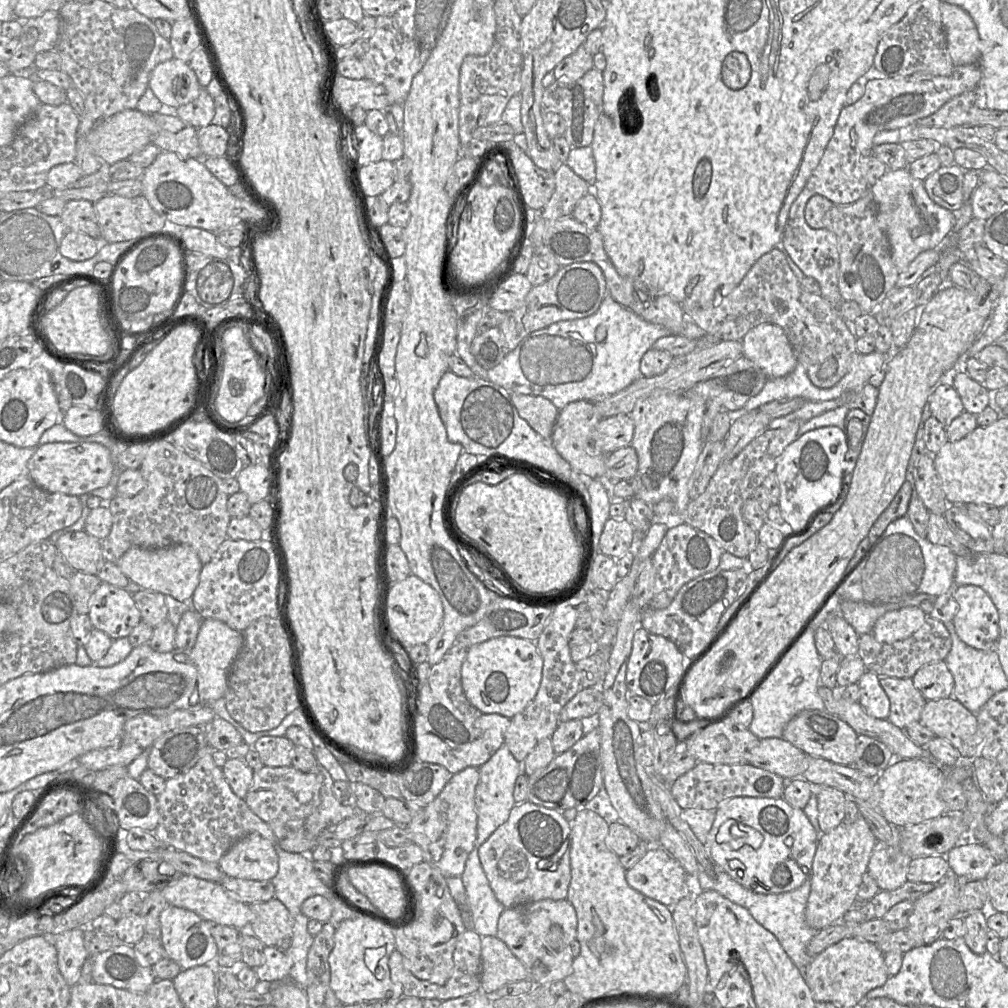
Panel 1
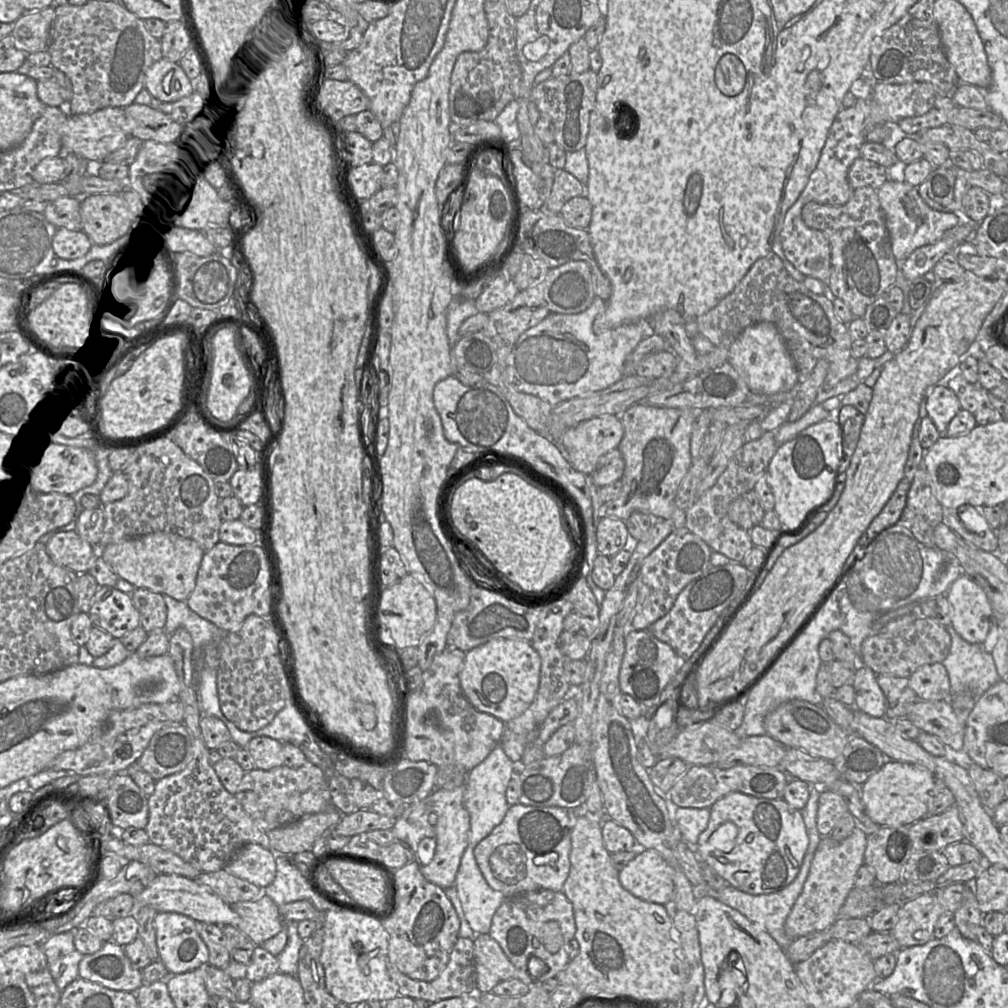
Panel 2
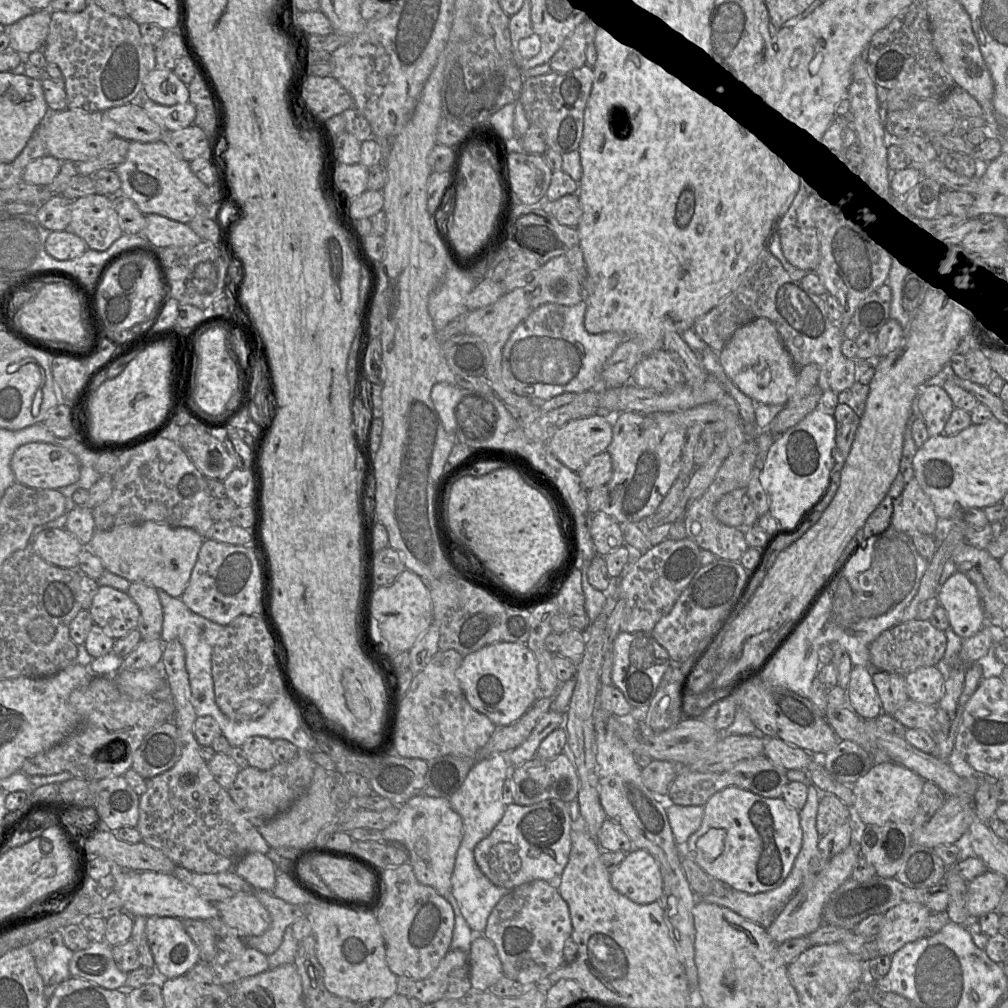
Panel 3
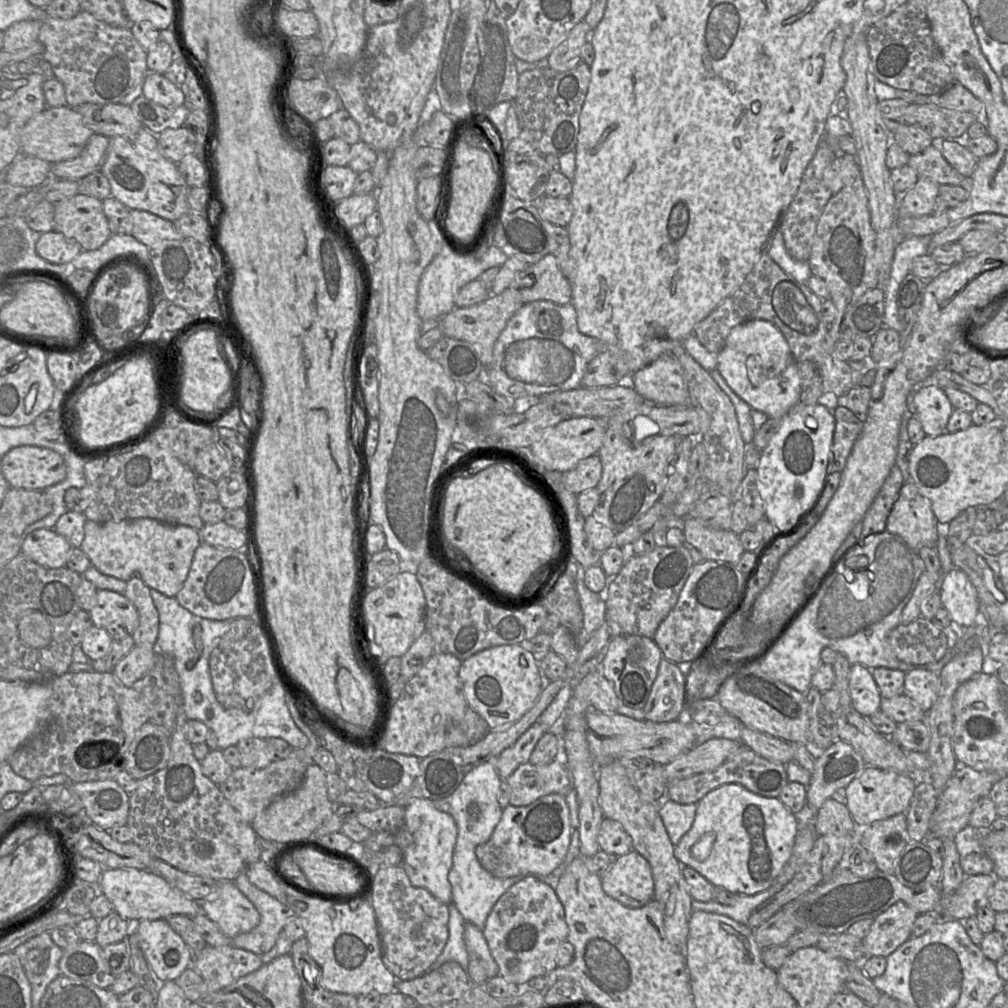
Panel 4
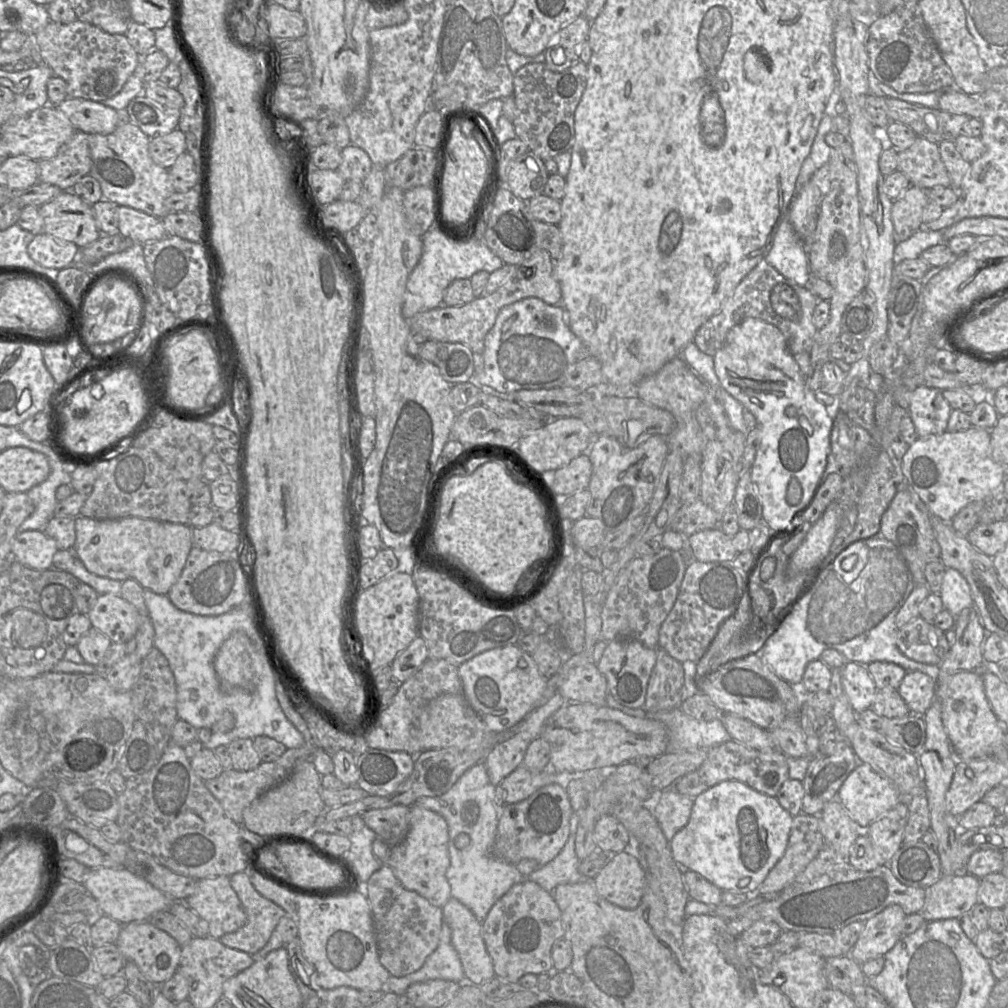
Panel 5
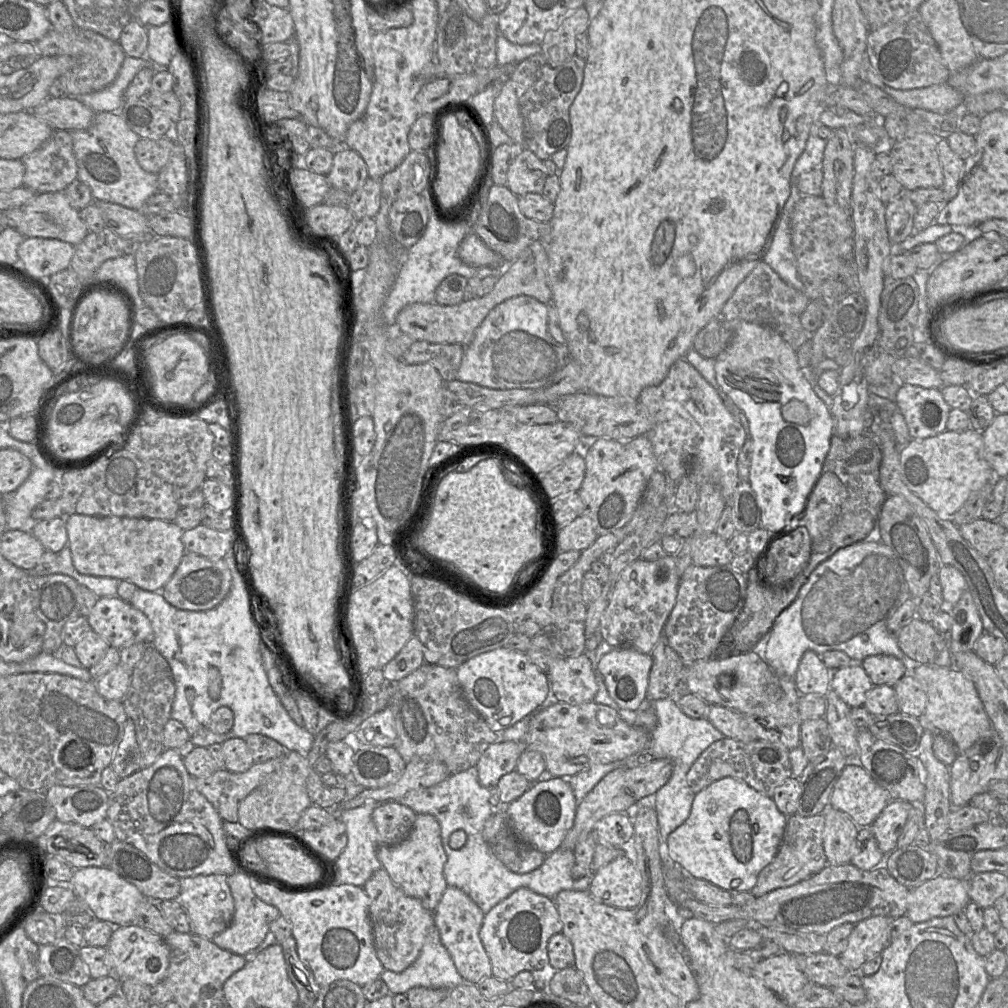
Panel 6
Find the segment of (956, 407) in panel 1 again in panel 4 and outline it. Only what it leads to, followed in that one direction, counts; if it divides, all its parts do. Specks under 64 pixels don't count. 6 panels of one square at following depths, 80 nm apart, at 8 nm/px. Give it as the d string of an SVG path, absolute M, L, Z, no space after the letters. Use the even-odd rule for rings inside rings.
M937 384L920 387L913 401L916 416L921 422L926 436L939 436L946 431L950 415L954 409L944 389Z

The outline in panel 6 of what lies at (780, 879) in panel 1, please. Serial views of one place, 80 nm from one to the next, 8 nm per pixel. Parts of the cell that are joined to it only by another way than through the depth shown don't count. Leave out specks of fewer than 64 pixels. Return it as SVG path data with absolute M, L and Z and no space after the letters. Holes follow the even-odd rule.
M724 777L696 793L687 820L667 838L669 857L688 875L706 880L731 894L749 892L760 871L775 857L782 842L788 816L779 811L775 802L744 781Z

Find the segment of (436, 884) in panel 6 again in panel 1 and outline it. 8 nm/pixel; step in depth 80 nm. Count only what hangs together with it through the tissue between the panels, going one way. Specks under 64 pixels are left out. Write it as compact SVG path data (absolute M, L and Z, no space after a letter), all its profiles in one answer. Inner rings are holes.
M466 767L452 774L441 793L431 803L419 808L406 826L410 840L421 847L424 861L438 868L445 878L462 875L474 848L477 837L475 791L479 778L479 767Z

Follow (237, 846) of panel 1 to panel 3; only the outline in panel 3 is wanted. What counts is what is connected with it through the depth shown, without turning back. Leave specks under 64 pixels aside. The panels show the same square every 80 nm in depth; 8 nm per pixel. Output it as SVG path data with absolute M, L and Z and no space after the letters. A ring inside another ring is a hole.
M263 853L245 854L236 863L234 870L253 890L272 891L276 883L276 866Z

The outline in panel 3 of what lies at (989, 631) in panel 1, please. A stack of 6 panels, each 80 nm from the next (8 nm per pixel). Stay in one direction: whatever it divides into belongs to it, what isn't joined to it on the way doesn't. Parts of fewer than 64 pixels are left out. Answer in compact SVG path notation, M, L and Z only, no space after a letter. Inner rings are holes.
M956 571L946 580L938 598L948 612L950 628L961 638L973 636L985 625L979 592L963 572Z

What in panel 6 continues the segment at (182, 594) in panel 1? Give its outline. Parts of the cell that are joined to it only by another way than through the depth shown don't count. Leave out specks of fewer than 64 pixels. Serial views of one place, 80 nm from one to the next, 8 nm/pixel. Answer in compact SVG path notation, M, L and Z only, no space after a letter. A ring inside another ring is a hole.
M78 513L69 514L65 520L73 565L82 574L126 580L147 591L161 591L185 554L184 530L173 521Z

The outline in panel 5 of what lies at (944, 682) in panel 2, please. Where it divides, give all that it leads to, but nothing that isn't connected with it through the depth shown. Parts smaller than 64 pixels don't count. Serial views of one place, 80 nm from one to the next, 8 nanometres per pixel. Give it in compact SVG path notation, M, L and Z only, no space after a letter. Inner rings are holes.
M920 671L907 672L897 691L911 714L923 715L936 698L936 680Z

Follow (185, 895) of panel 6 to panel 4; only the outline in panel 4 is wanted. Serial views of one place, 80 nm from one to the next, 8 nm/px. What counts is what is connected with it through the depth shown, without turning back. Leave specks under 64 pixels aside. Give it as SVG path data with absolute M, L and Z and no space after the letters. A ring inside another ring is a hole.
M234 881L220 882L216 894L198 902L202 913L232 939L253 930L260 922L260 914Z

